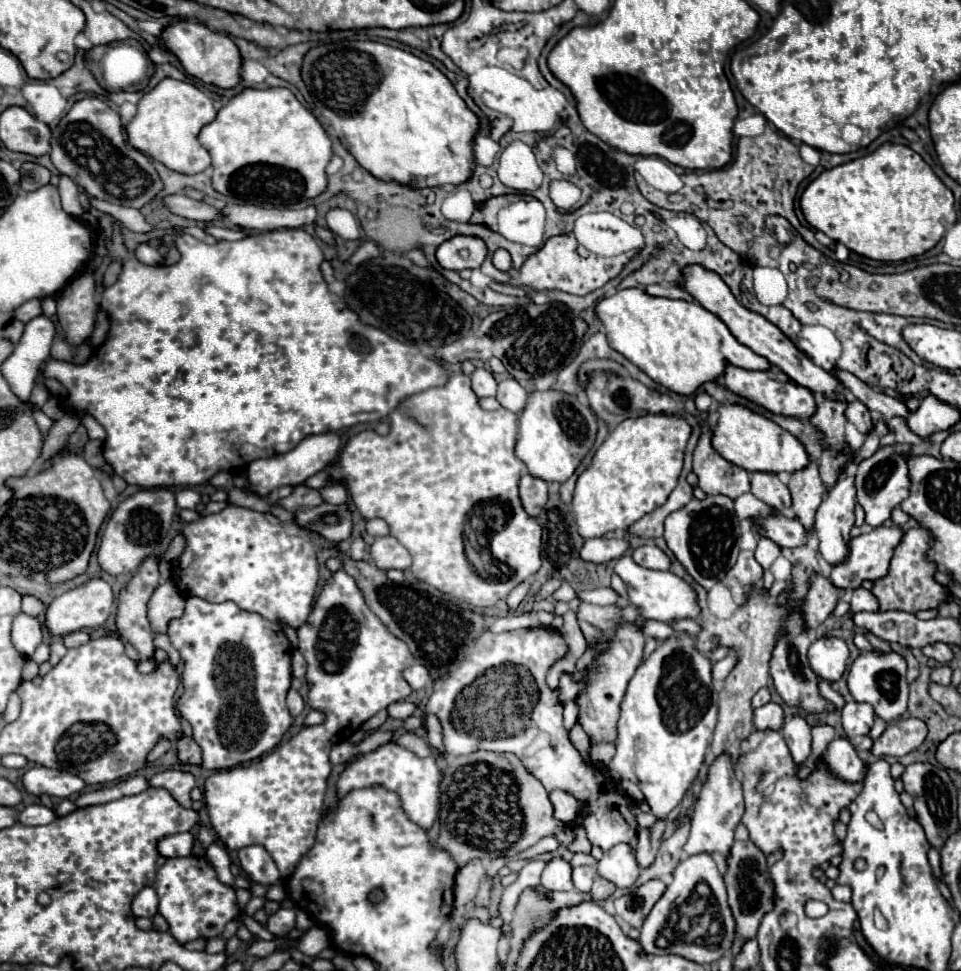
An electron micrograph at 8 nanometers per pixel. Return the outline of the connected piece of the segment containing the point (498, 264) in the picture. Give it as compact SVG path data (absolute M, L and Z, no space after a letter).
M498 249L498 251L494 253L494 257L492 257L492 263L494 263L496 269L500 269L500 271L504 271L504 273L512 269L512 259L510 259L510 253L508 253L506 249Z

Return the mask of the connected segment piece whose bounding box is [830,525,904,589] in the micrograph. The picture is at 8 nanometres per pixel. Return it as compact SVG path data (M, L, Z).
M882 525L882 527L876 527L876 529L872 529L872 531L856 537L856 539L852 539L850 541L850 557L848 557L848 561L842 563L842 565L836 565L832 569L830 581L836 587L840 587L840 589L844 589L844 587L856 589L866 579L874 581L874 579L884 577L888 573L888 563L892 559L892 553L900 545L902 537L904 537L904 531L900 527L896 527L896 525L890 525L890 527Z

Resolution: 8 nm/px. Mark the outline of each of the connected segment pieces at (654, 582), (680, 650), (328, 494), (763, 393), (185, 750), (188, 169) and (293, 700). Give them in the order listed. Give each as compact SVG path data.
M622 555L614 565L614 573L624 581L630 605L640 607L640 613L646 619L656 619L656 621L672 621L676 617L696 619L700 613L700 607L696 605L696 593L692 591L692 587L670 571L652 571L636 565L630 555Z
M684 635L682 639L668 639L660 643L654 653L644 661L636 675L632 677L626 697L620 705L620 719L618 719L618 745L616 755L608 765L608 775L612 781L630 779L638 783L642 789L646 803L650 805L650 813L664 821L668 813L678 807L696 781L700 767L704 763L706 749L712 741L712 733L716 727L716 713L718 713L718 695L712 687L710 675L712 663L706 655L694 649L694 639Z
M330 485L330 487L324 487L320 493L322 493L324 501L332 503L332 505L344 505L348 501L348 493L346 493L344 485Z
M726 367L722 385L730 389L732 393L768 409L774 415L784 415L784 417L796 417L796 419L812 419L816 413L816 399L814 393L808 391L806 387L800 387L798 383L792 383L788 375L784 375L780 369L770 369L770 371L746 371L740 367Z
M180 735L178 743L178 761L186 763L186 765L200 765L202 763L202 755L200 755L200 747L196 745L196 741L188 735Z
M162 79L150 93L146 93L138 103L136 117L128 123L126 133L132 147L142 151L144 155L156 159L158 163L166 165L172 171L184 175L196 175L210 167L210 155L200 145L198 133L204 125L212 123L216 117L214 101L202 93L198 87L176 81L176 79Z
M296 689L288 691L288 707L290 707L290 711L294 711L294 715L298 715L304 709L304 701Z

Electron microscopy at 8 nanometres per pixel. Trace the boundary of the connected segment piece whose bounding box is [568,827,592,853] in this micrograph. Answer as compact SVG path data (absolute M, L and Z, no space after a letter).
M576 829L576 839L568 845L568 851L572 851L572 853L590 853L590 841L586 839L586 833L584 833L584 829Z

